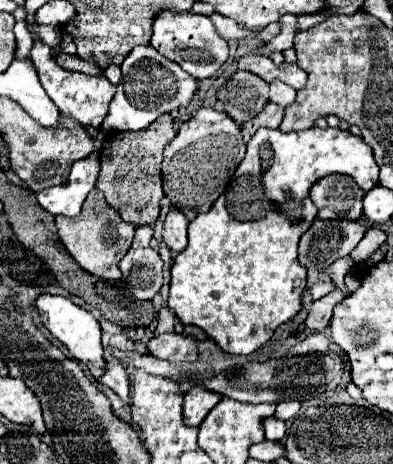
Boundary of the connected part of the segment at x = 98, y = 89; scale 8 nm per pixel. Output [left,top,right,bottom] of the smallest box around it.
[32,34,116,128]

